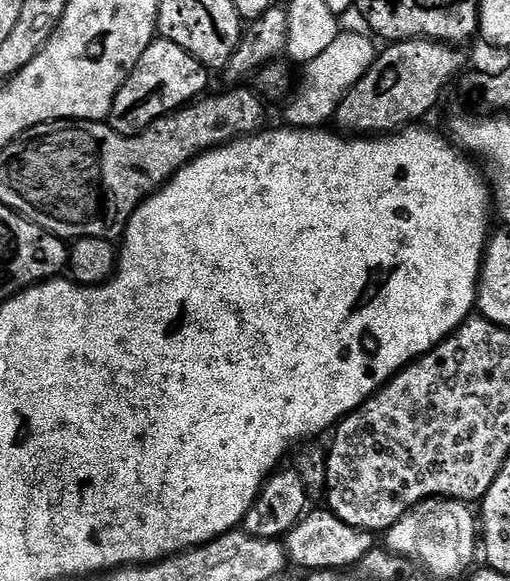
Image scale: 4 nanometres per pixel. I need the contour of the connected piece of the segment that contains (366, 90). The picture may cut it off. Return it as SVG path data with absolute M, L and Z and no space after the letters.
M407 39L407 40L398 40L388 44L388 47L385 51L384 49L378 54L376 62L373 63L371 69L368 70L367 74L362 77L359 82L357 82L351 90L348 91L347 97L344 98L340 106L337 107L337 114L335 116L336 126L347 132L351 135L382 135L382 134L392 134L394 131L400 131L404 127L412 126L418 121L421 121L421 118L436 105L437 102L441 99L441 90L452 81L453 78L456 80L458 76L466 70L465 67L465 55L464 50L458 49L456 46L447 44L447 43L436 43L434 39Z

